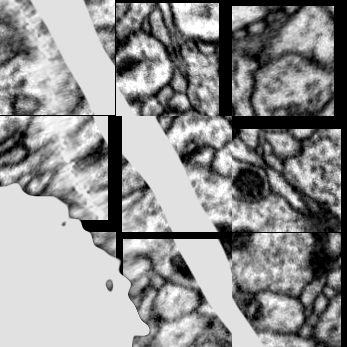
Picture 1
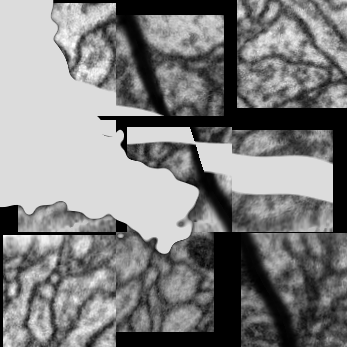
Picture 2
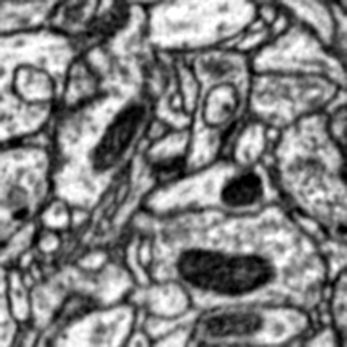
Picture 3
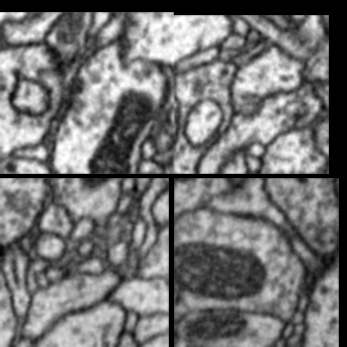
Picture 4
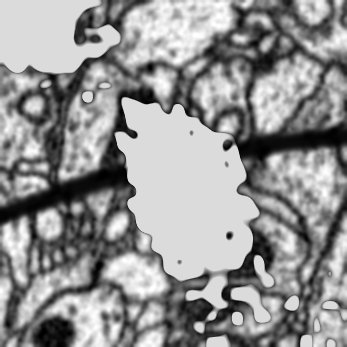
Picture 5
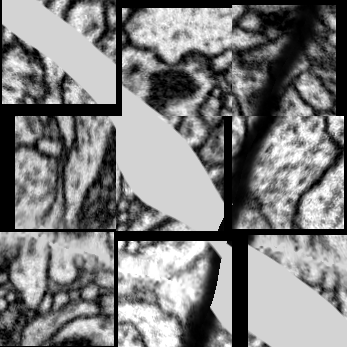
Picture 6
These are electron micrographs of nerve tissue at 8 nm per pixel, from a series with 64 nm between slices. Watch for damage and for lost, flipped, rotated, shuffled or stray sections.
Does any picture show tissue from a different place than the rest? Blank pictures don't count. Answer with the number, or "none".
none

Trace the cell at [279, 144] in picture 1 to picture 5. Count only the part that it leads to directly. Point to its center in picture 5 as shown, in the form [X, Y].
[302, 159]

